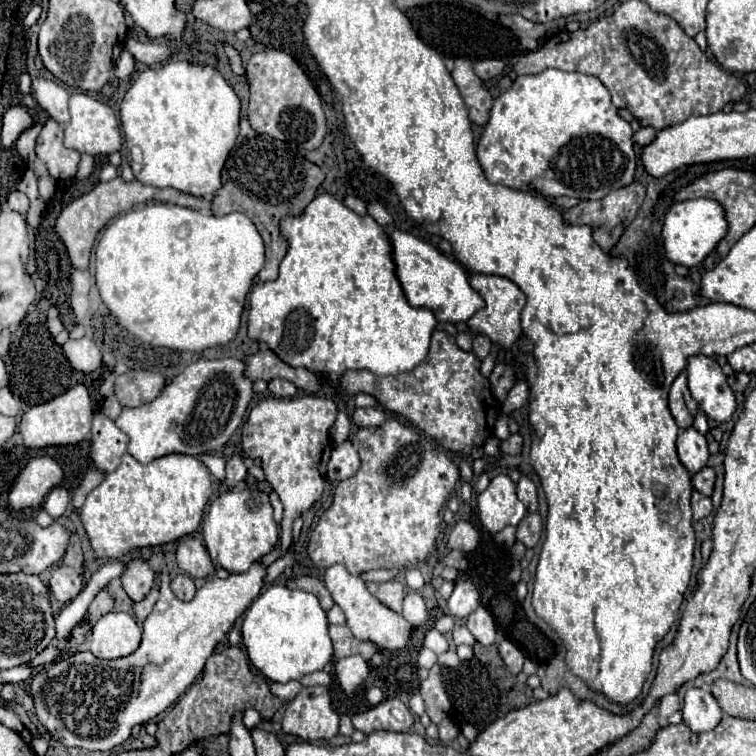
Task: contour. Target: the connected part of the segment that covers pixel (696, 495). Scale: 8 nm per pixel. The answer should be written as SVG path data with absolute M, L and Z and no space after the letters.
M692 492L692 516L694 520L700 520L712 512L712 500L700 492Z

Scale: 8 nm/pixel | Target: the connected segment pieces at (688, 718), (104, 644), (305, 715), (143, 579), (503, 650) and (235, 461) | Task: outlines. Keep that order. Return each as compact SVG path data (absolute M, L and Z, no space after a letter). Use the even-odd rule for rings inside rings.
M690 688L684 694L682 716L684 716L684 724L692 732L708 732L718 726L722 718L722 710L708 690Z
M108 612L92 628L90 652L96 658L122 658L140 646L142 630L126 612Z
M326 686L302 688L284 710L282 730L308 742L330 740L338 734L338 714L330 706Z
M132 560L130 564L126 564L126 568L128 570L122 576L124 590L132 602L140 602L154 588L154 574L148 568L148 562L144 562L144 560Z
M508 640L500 642L500 644L498 644L498 650L500 650L500 656L502 656L506 668L508 668L512 674L518 674L518 672L522 670L522 664L524 664L524 654L522 654L512 642L508 642Z
M234 456L226 462L226 484L232 486L232 484L238 484L246 478L246 464L240 456Z

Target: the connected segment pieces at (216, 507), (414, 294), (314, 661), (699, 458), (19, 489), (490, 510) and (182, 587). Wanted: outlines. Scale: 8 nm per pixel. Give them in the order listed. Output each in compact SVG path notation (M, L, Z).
M246 488L242 492L222 492L210 504L210 510L202 522L202 536L216 566L226 568L228 572L246 572L252 562L266 556L278 542L278 526L272 518L268 494L258 488Z
M392 230L388 232L388 240L392 244L392 260L396 266L396 276L410 306L432 310L438 322L452 324L466 322L474 312L478 312L484 306L482 296L476 290L472 290L464 268L456 260L450 260L448 256L438 252L432 244L418 240L408 232Z
M270 586L264 590L246 610L242 622L242 642L246 646L250 662L272 682L300 680L302 676L322 670L332 660L332 642L328 636L328 620L318 604L318 598L304 590L290 590L286 586Z
M686 428L680 430L678 440L676 440L676 448L678 448L678 458L682 462L682 466L690 472L696 474L698 470L702 470L708 462L708 442L704 438L704 434L700 434L696 428Z
M52 456L30 458L10 490L12 508L40 506L40 500L44 500L46 494L60 484L62 476L64 472Z
M498 474L490 486L478 494L478 512L484 530L496 534L508 524L518 524L526 508L516 498L516 484L506 474Z
M178 574L172 582L170 582L172 592L180 598L180 600L192 600L196 594L196 586L194 580L188 574Z

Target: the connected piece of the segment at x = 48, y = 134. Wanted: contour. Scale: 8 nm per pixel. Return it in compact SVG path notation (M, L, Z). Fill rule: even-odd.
M48 120L36 142L36 156L46 164L48 174L56 180L68 180L76 174L80 154L62 144L62 128L56 120Z

